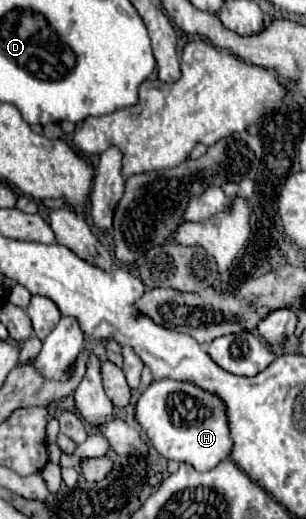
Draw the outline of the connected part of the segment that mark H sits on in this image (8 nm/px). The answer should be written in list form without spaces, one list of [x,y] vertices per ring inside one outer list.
[[[173,379],[153,381],[135,403],[135,419],[149,437],[151,445],[163,457],[189,463],[197,471],[213,469],[229,455],[229,449],[233,447],[225,421],[225,405],[221,405],[221,399],[189,383]]]

